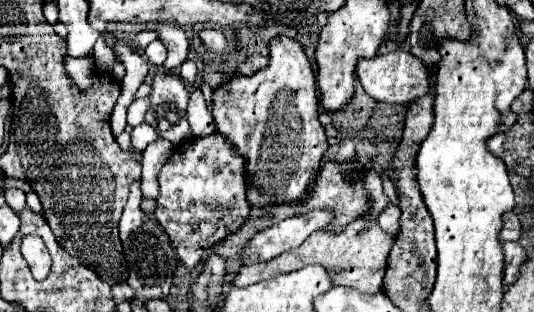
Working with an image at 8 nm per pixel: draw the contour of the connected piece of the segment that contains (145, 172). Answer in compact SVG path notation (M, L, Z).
M158 138L152 142L142 154L142 194L146 198L156 198L158 196L158 172L166 164L166 160L172 156L174 144L168 140Z

